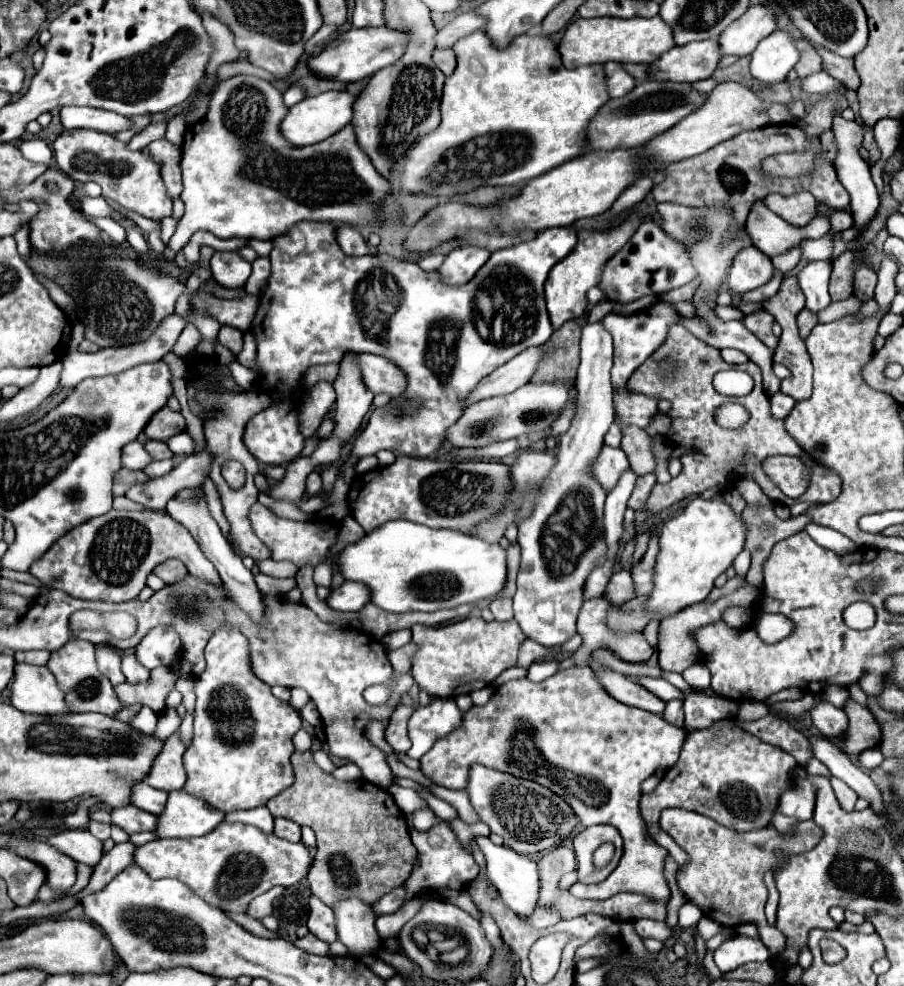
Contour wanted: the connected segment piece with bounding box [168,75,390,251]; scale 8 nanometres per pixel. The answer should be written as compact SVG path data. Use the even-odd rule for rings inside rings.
M236 75L218 83L210 95L206 117L190 125L184 135L180 161L184 191L180 197L186 203L186 213L178 221L176 233L168 243L174 251L180 251L198 229L210 231L220 239L274 239L302 219L346 225L380 225L380 201L388 195L390 185L380 173L376 173L370 157L358 147L352 123L316 145L294 147L278 137L278 121L282 121L286 111L288 107L282 103L282 93L270 81Z

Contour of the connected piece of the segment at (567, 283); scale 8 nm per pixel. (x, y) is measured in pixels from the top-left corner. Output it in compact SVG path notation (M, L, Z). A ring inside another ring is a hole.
M630 213L626 221L622 221L620 225L608 229L608 231L578 231L578 243L572 249L572 253L568 253L562 261L558 261L546 279L546 305L548 305L548 315L552 321L552 327L558 329L562 323L570 321L570 319L578 319L586 313L588 307L588 289L598 285L598 277L600 277L600 269L602 265L634 235L634 231L640 225L640 213Z

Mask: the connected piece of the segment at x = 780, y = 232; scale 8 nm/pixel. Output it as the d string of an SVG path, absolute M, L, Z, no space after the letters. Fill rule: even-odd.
M762 199L754 201L746 221L746 233L750 235L752 243L768 257L784 253L802 239L824 237L828 231L830 223L826 221L826 217L816 217L806 227L794 227L772 213Z

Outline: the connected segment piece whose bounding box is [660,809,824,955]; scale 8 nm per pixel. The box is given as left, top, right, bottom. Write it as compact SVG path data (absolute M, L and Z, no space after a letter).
M664 809L660 815L662 831L666 831L690 855L688 865L678 873L678 887L682 889L682 893L692 903L696 903L706 917L714 919L716 923L720 923L724 927L736 927L740 923L756 923L760 937L762 937L764 945L772 951L772 955L780 955L784 951L786 937L782 937L782 933L778 933L774 927L766 925L764 903L766 903L768 891L764 887L762 875L768 869L774 869L778 863L786 861L790 857L790 853L800 853L800 825L802 825L802 853L804 853L804 851L816 847L820 843L820 839L824 837L824 829L818 827L814 821L802 821L802 823L798 823L796 833L792 837L780 837L780 833L772 825L768 825L764 829L748 831L748 833L738 833L734 829L728 829L728 827L714 823L710 817L704 817L704 815L698 815L694 811L686 811L686 809Z

